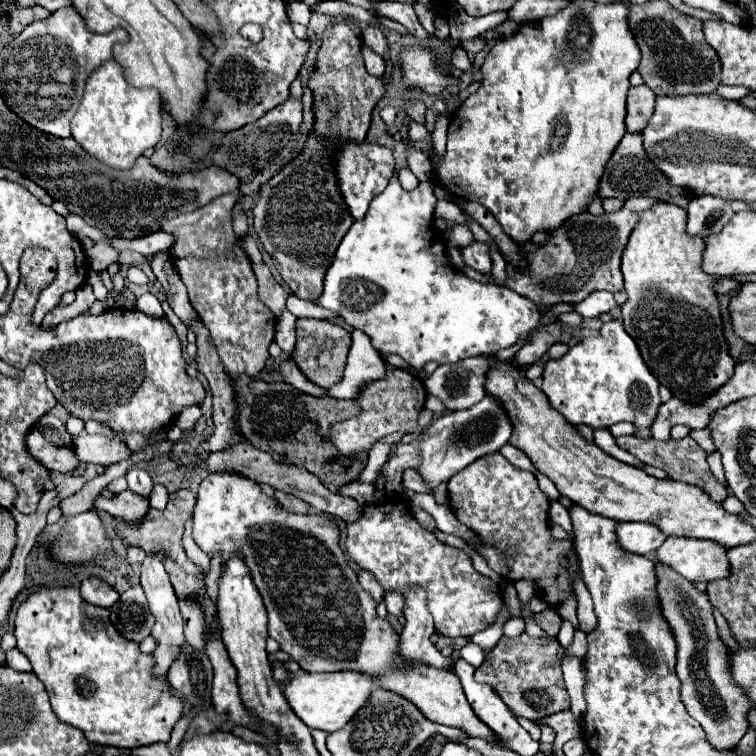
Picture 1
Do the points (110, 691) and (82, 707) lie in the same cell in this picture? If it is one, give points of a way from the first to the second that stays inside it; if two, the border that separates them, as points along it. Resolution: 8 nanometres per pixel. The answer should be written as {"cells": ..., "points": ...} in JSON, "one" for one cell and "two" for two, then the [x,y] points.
{"cells":"one","points":[[91,702]]}

